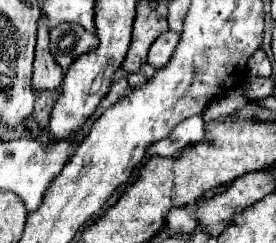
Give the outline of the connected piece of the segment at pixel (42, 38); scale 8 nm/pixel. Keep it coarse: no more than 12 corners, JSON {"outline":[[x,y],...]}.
{"outline":[[49,28],[37,30],[33,86],[57,90],[63,70],[49,52]]}

